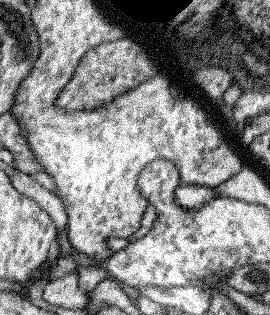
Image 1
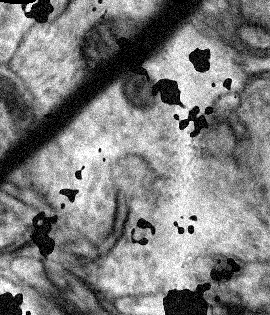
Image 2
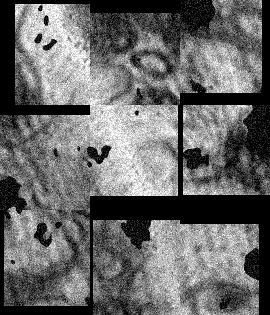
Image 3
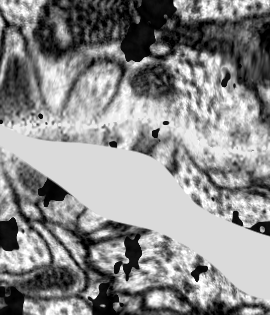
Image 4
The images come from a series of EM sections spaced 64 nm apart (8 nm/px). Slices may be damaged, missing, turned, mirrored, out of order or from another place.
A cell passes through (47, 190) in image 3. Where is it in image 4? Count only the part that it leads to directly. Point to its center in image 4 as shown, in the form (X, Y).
(97, 88)

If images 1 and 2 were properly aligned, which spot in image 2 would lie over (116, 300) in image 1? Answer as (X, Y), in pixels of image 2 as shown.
(91, 312)

